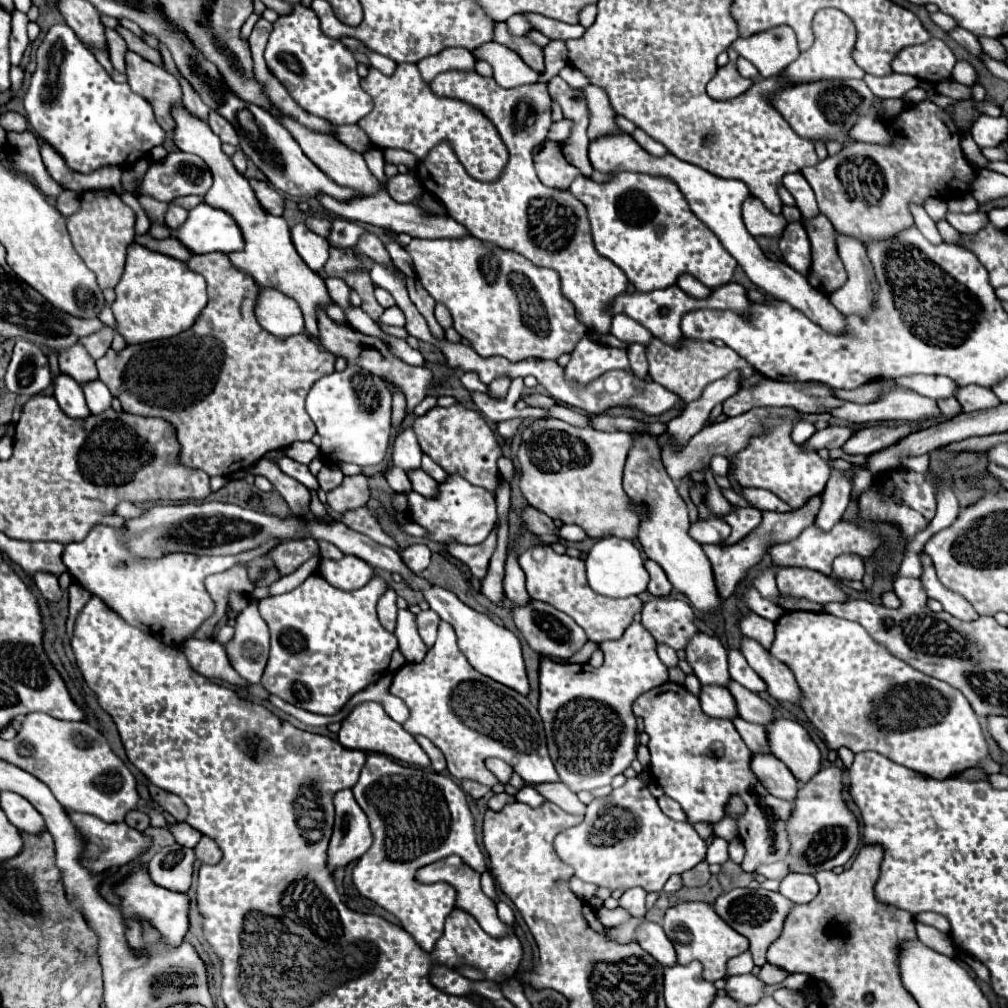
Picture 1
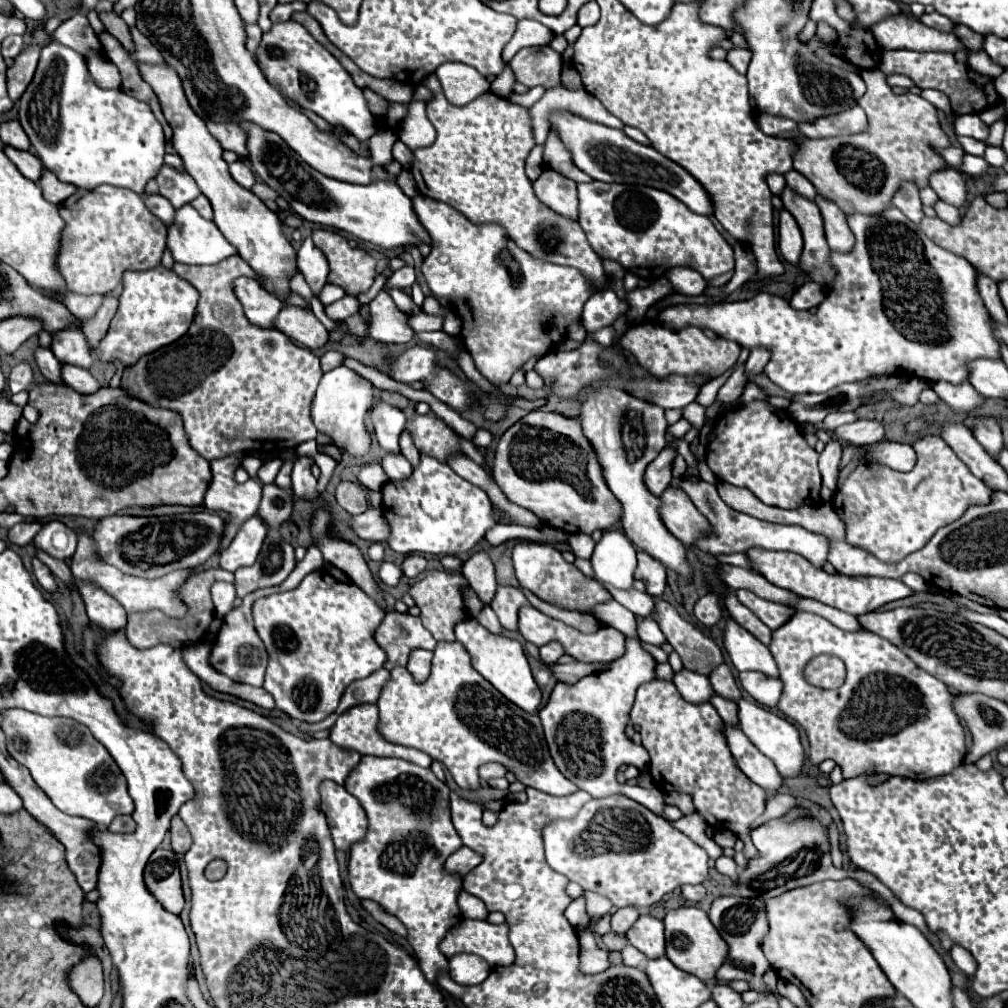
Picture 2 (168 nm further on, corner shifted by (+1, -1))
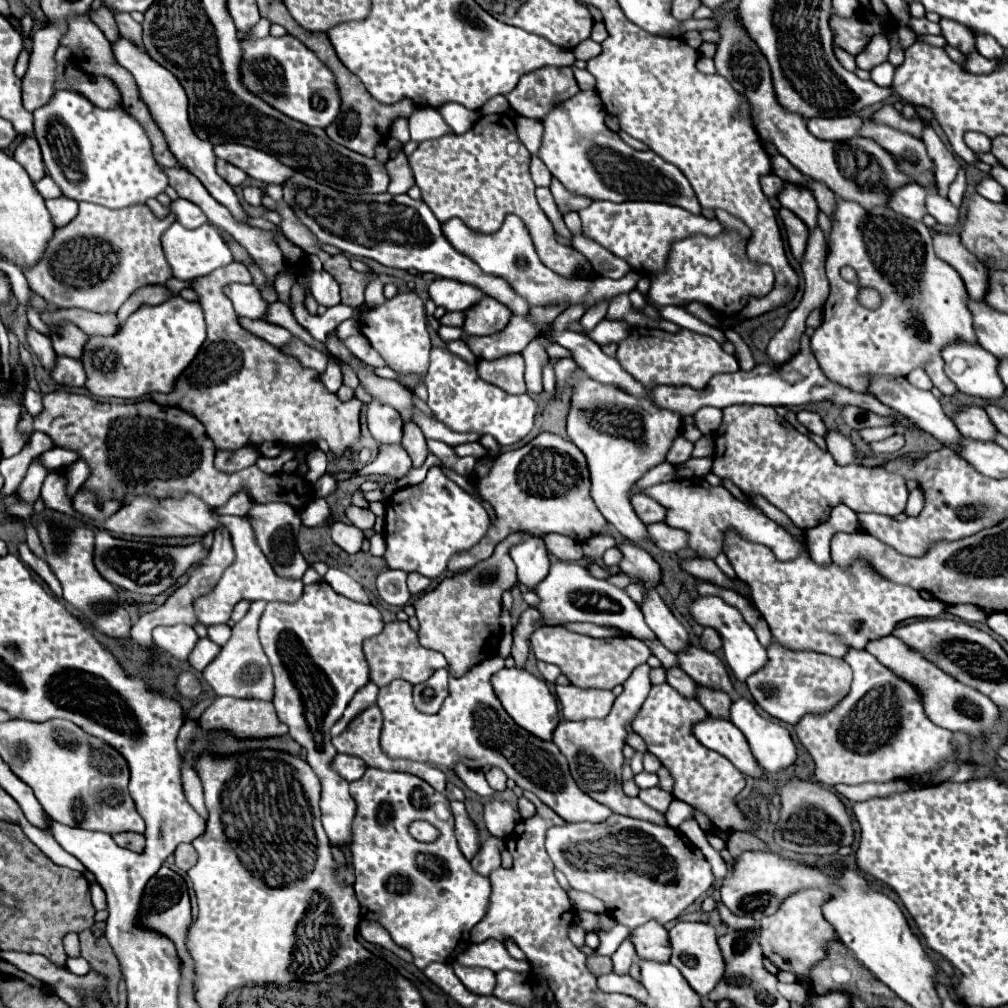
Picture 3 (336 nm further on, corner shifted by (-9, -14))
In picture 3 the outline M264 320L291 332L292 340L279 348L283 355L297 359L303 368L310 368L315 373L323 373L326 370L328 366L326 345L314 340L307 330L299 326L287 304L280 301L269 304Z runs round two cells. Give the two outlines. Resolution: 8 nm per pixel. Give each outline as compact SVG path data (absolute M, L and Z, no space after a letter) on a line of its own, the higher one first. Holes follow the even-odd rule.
M280 301L269 304L264 320L286 328L289 332L291 332L292 336L301 338L301 340L310 346L318 348L321 352L327 352L326 345L314 340L307 330L302 328L302 326L299 326L299 323L297 323L297 320L295 320L295 317L291 313L291 308L289 308L287 304Z
M292 336L285 346L279 348L283 355L291 356L303 365L314 370L315 373L323 373L328 366L327 352L321 352L318 348L310 346L301 338Z

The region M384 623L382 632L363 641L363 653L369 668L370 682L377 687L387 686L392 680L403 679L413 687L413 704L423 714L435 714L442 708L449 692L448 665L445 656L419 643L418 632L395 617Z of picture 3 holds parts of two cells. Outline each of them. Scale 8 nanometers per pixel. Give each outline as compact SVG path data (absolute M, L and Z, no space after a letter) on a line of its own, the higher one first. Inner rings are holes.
M395 617L384 623L382 632L363 641L363 653L369 668L370 682L377 687L387 686L392 680L403 679L413 686L429 680L435 671L448 667L445 656L419 643L418 632Z
M440 669L431 675L427 681L423 681L413 687L413 704L423 714L435 714L442 708L449 692L448 669Z

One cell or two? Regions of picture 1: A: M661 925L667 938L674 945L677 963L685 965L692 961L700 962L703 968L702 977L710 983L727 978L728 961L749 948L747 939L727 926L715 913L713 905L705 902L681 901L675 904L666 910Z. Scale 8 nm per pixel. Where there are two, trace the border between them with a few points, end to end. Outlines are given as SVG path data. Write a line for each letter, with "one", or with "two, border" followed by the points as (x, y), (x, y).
A: one

